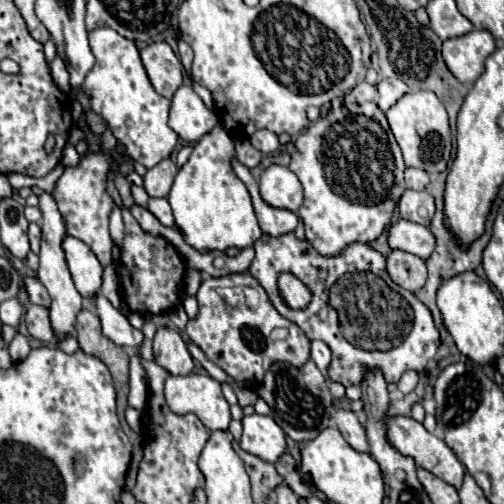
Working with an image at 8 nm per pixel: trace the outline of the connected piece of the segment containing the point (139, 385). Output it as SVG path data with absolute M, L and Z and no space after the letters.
M134 353L130 357L130 395L128 395L128 405L144 411L148 401L148 379L146 379L146 371L140 363L140 357Z

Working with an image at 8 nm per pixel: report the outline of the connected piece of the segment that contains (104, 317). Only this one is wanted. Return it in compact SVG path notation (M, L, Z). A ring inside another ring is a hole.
M98 295L94 299L94 305L96 305L96 315L100 317L100 323L102 323L102 333L114 341L116 345L122 345L122 347L134 347L138 349L144 341L144 333L136 327L130 325L130 321L126 319L126 315L122 315L118 309L112 307L112 303L104 297L104 295Z

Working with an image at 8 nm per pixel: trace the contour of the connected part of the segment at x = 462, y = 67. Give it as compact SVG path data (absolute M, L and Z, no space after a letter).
M474 29L468 35L446 39L442 57L458 81L472 85L484 71L484 61L494 49L496 43L492 33L486 29Z

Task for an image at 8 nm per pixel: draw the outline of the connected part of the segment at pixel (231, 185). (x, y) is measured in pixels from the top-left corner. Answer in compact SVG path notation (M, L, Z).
M218 123L194 145L188 163L178 171L172 191L168 193L178 229L182 231L186 243L200 253L226 251L228 247L246 249L262 237L250 193L232 167L232 159L236 155L234 147L236 139L232 131Z

